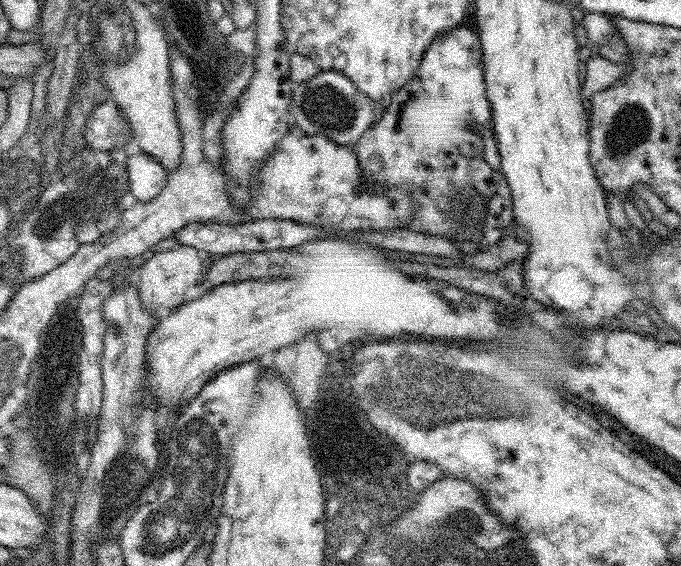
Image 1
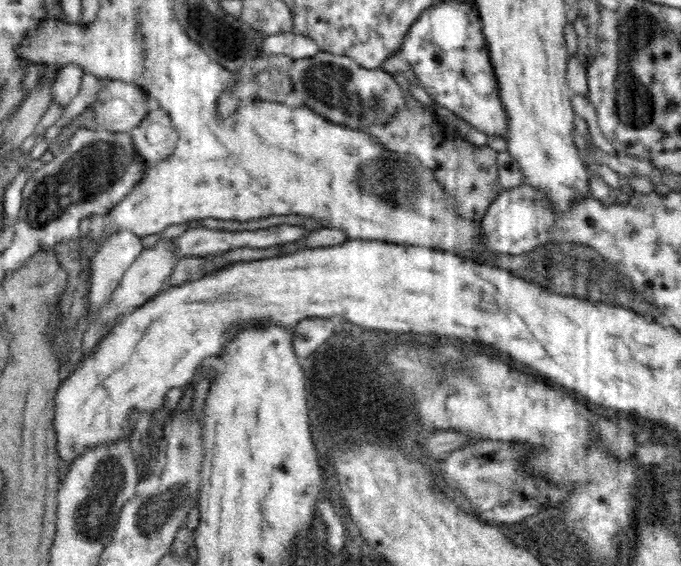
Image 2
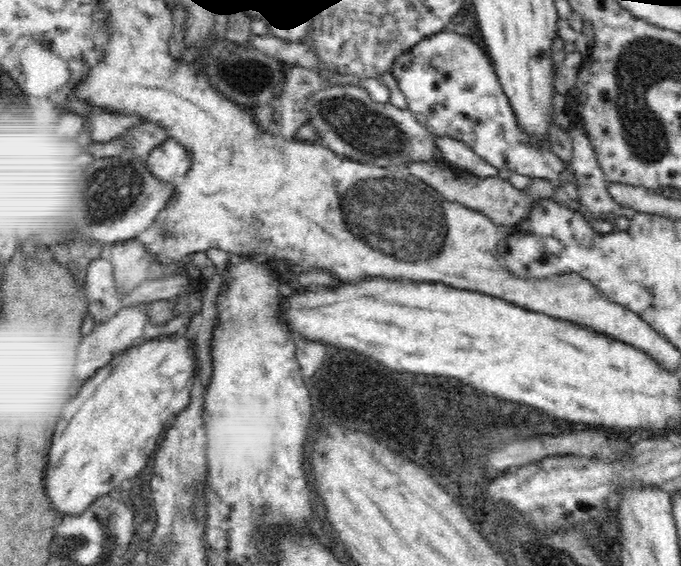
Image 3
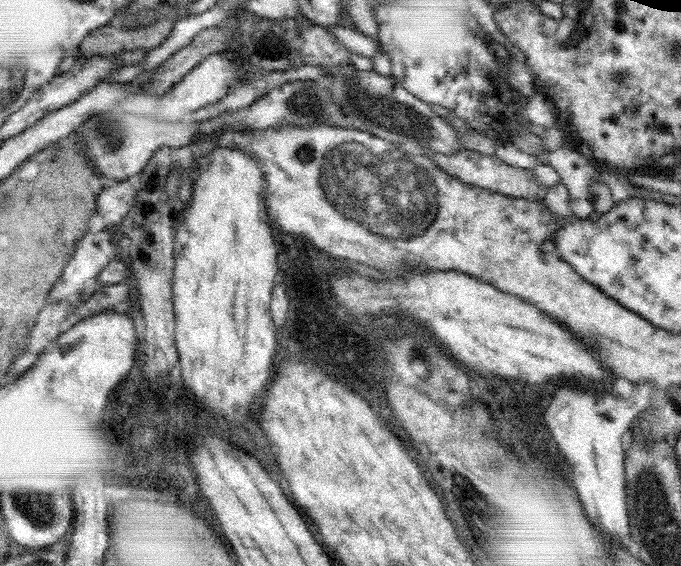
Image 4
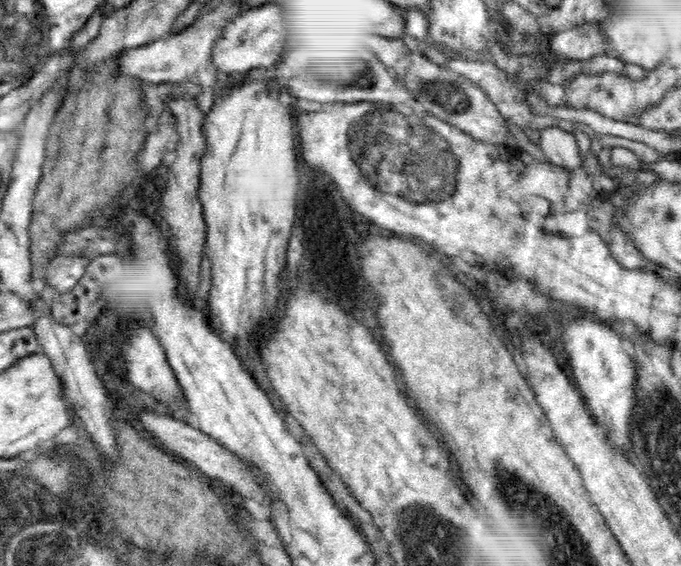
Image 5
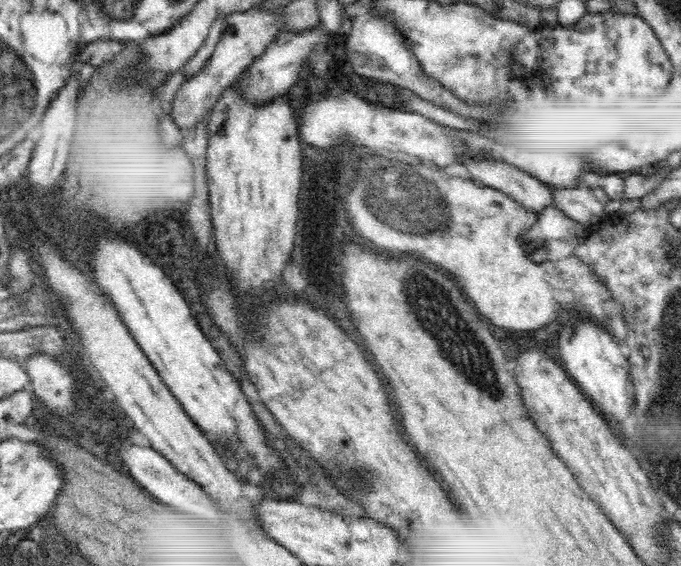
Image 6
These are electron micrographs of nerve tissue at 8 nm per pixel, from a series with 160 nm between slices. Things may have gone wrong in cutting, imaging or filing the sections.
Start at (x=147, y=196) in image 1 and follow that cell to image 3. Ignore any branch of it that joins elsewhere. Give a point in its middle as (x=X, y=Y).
(x=169, y=161)

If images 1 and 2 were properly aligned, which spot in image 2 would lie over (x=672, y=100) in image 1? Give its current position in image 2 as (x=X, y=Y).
(x=664, y=79)

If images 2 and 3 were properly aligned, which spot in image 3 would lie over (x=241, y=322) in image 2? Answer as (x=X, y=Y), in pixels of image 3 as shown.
(x=242, y=353)

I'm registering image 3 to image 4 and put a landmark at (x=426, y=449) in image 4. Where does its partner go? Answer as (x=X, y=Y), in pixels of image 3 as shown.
(x=462, y=479)

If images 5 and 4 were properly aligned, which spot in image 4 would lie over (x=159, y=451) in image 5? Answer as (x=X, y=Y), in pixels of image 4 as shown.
(x=137, y=488)

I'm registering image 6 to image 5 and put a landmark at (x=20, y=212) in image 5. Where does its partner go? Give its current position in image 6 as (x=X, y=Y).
(x=23, y=273)

